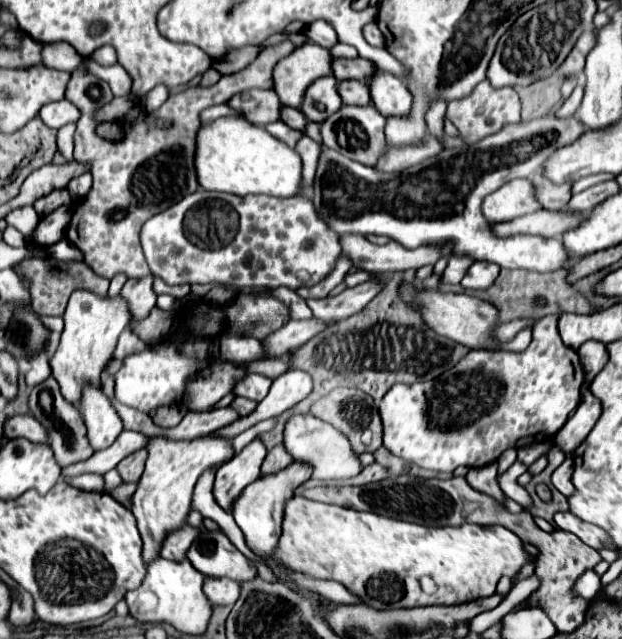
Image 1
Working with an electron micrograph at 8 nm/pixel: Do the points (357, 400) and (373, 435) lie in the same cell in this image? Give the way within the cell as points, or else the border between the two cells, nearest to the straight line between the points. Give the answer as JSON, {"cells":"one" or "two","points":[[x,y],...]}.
{"cells":"one","points":[[375,418]]}

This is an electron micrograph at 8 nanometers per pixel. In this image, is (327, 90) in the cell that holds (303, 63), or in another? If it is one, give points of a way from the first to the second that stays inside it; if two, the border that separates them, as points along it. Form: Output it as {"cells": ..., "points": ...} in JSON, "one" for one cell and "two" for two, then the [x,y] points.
{"cells":"two","points":[[301,110],[302,100],[305,98],[305,93],[308,91],[310,84],[313,84],[317,79],[321,79],[321,77],[333,74]]}

